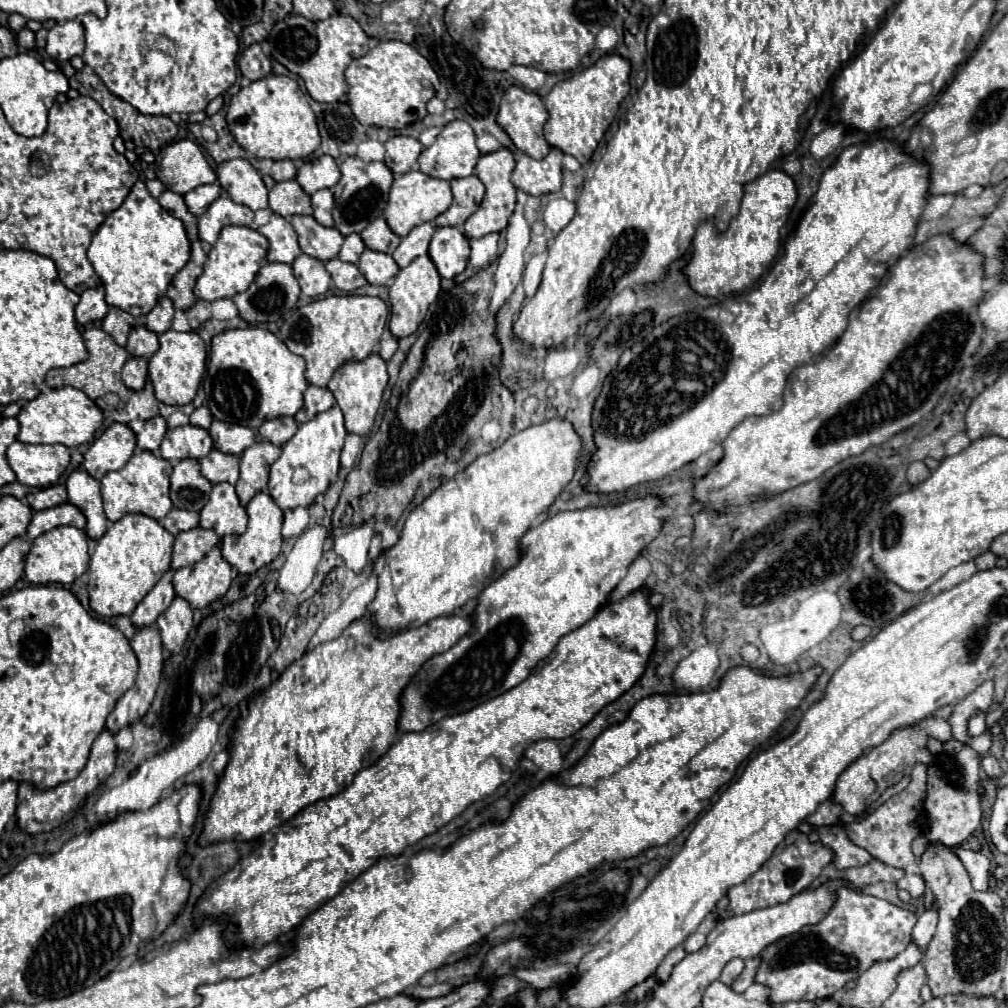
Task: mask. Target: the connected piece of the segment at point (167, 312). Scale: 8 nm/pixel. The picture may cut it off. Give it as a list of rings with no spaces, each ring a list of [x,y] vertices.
[[[161,297],[157,307],[147,315],[147,321],[145,321],[145,327],[157,335],[165,333],[167,329],[171,329],[171,321],[173,321],[173,303],[169,301],[169,297]]]

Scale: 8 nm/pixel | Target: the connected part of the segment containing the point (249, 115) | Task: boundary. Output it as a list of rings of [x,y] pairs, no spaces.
[[[273,73],[265,79],[253,81],[237,95],[233,95],[227,123],[237,143],[257,159],[305,159],[315,149],[319,149],[321,143],[317,121],[313,109],[305,99],[305,93],[295,79],[289,79],[285,75]]]

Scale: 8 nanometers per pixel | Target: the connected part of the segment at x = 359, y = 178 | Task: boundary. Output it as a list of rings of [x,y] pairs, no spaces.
[[[347,157],[341,163],[341,179],[333,187],[335,195],[333,221],[339,233],[341,235],[361,233],[373,219],[381,217],[387,205],[391,183],[393,183],[393,173],[389,171],[389,167],[385,167],[385,163],[365,163],[359,157]]]

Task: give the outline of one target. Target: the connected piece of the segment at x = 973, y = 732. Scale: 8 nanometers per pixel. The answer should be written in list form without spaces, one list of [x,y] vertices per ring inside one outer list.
[[[979,713],[975,715],[971,721],[969,721],[969,735],[971,737],[977,737],[985,731],[985,713]]]

